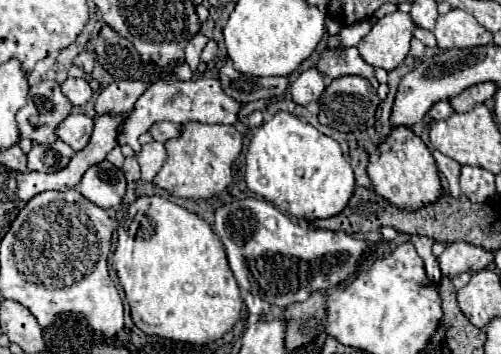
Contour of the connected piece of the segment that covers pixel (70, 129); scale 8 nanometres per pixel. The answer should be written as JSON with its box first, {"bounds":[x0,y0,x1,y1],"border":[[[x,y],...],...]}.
{"bounds":[56,113,94,151],"border":[[[72,113],[68,115],[62,125],[56,129],[58,137],[68,143],[74,151],[80,151],[86,147],[90,135],[94,129],[94,119],[84,115],[84,113]]]}

